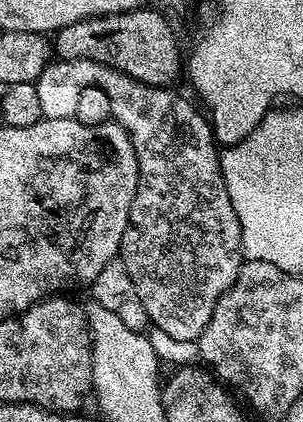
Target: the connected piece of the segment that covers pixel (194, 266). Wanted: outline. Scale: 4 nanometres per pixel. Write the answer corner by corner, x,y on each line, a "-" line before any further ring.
52,60
47,63
39,79
35,81
38,88
38,100
42,104
44,118
71,119
74,115
74,108
78,105
78,92
87,86
97,86
110,96
110,112
112,118
124,131
128,133
128,138
134,144
134,152
138,156
138,192
134,196
134,204
130,206
130,216
128,217
128,227
122,236
122,244
118,255
119,261
126,264
126,272
130,272
130,280
134,280
134,288
138,288
138,300
142,300
142,308
146,308
146,316
149,323
155,329
166,332
166,336
174,336
174,340
179,342
196,342
200,333
210,324
210,316
214,316
214,308
223,294
228,293
228,289
238,280
238,272
244,265
246,259
242,248
242,228
238,224
238,216
234,212
234,204
230,204
230,192
226,192
224,177
220,171
221,151
215,134
212,132
212,123
203,113
200,114
183,98
180,94
175,94
175,89
162,86
147,86
106,64
98,64
94,60

